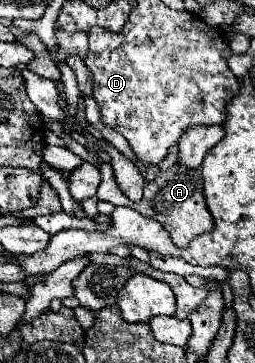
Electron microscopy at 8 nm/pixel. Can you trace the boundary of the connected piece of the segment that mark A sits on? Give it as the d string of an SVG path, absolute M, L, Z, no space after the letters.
M175 164L169 172L161 174L155 182L149 182L145 186L145 194L139 202L131 202L129 208L135 208L137 212L141 212L143 216L151 214L153 220L161 222L163 228L169 232L173 244L177 248L185 248L189 246L189 242L199 236L205 234L209 230L213 230L213 216L207 210L205 198L203 198L203 178L201 172L191 172L181 168L179 164Z

